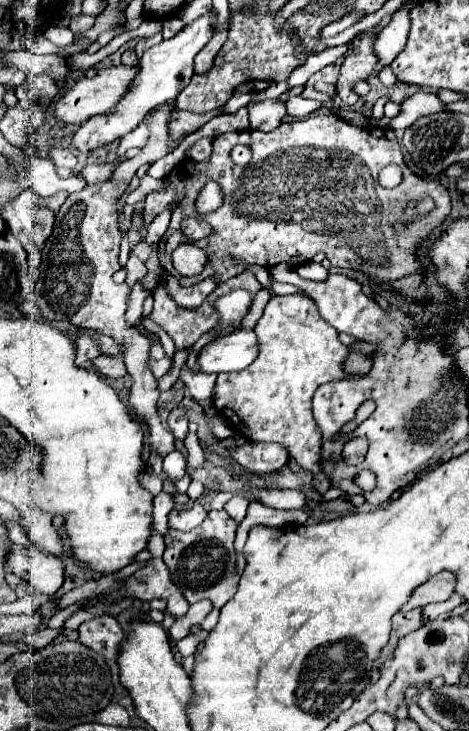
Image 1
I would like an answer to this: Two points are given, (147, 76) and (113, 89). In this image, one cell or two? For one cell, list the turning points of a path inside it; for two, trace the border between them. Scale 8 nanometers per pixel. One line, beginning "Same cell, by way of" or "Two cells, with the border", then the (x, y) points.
Two cells, with the border (88, 120), (95, 114), (104, 114), (112, 110), (121, 101), (121, 98), (125, 96), (125, 92), (129, 89), (133, 78), (137, 75), (138, 67)

